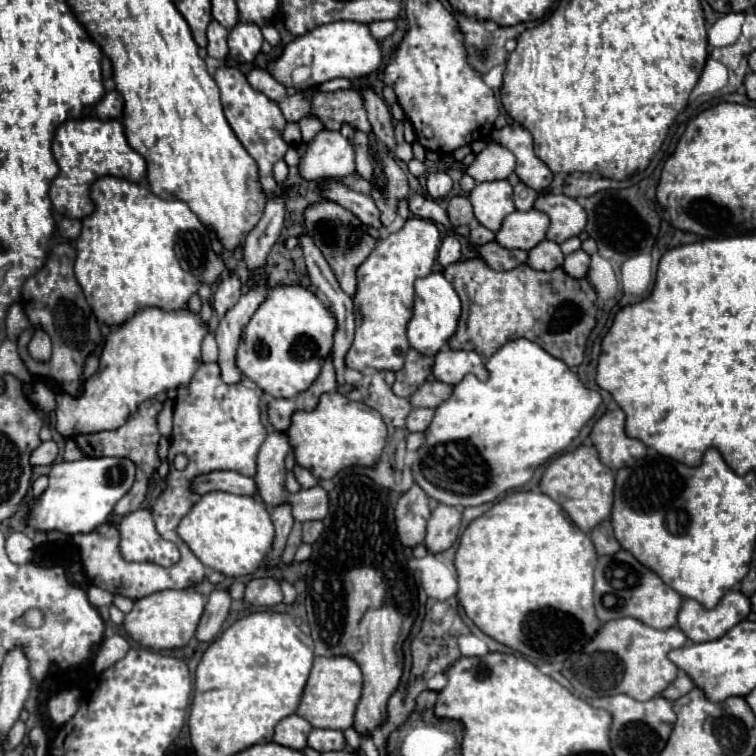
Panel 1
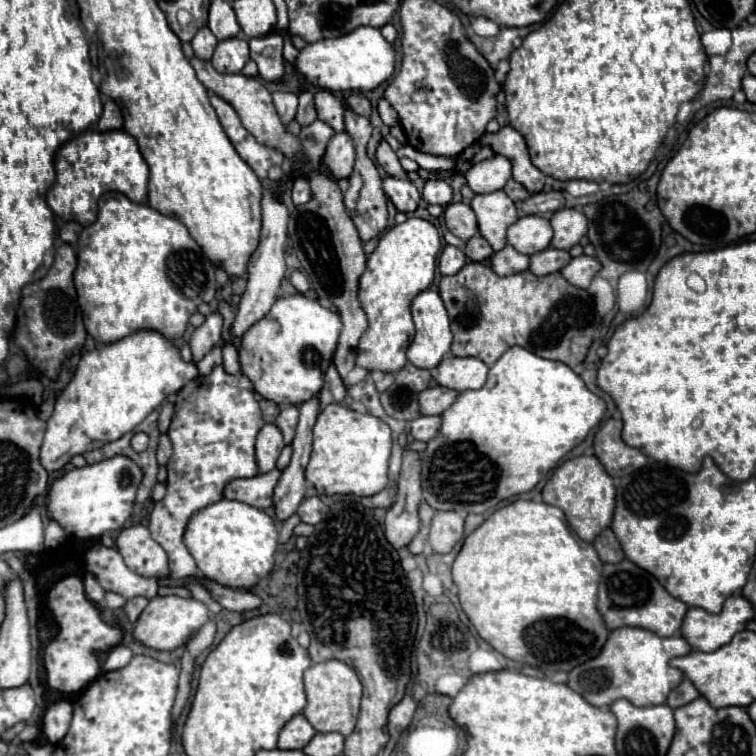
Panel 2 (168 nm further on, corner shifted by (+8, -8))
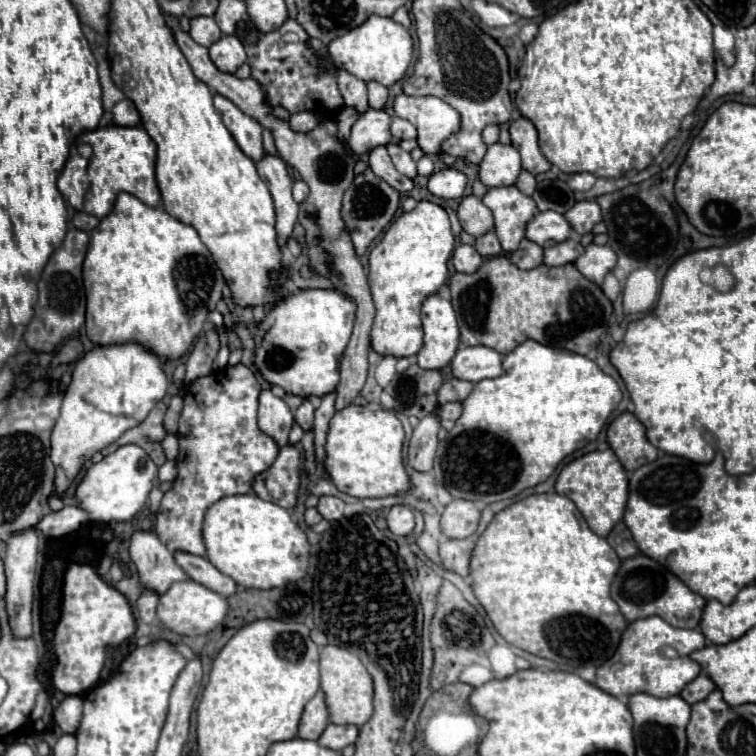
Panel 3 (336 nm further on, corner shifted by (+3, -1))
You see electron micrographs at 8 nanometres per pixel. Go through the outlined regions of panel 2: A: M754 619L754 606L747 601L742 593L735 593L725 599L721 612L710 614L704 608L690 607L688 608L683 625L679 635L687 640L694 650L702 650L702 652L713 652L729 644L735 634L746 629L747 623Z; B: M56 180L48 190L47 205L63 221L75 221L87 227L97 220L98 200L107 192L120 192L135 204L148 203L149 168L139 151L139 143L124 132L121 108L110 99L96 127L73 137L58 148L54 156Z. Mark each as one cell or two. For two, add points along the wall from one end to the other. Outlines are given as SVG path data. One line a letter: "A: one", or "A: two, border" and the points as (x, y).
A: one
B: two, border (96, 126), (100, 131), (123, 129)

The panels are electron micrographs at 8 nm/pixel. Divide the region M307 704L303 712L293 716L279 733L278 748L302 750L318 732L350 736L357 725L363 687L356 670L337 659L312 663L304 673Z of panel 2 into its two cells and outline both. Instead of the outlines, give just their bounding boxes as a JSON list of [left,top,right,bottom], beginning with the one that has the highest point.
[[302,659,363,736],[278,714,317,750]]

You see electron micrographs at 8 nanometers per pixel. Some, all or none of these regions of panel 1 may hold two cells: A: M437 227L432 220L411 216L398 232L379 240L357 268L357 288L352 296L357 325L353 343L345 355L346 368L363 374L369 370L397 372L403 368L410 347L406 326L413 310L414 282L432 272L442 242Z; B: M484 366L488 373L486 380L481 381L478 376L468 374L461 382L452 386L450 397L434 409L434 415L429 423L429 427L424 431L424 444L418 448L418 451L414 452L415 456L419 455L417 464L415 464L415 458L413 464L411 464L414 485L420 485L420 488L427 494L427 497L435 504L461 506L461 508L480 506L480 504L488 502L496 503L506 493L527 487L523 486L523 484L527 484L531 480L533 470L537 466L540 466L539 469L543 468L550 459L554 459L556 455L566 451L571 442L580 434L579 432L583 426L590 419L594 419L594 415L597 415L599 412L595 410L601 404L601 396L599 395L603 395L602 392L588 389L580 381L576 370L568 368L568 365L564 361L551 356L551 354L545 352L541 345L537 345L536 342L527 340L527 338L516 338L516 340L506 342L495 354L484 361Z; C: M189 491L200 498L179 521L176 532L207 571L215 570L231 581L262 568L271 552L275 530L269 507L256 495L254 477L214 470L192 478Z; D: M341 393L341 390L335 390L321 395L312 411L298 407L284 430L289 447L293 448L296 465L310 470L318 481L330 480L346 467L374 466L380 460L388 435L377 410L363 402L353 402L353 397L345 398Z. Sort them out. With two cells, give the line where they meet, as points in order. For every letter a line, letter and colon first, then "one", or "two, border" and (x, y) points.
A: one
B: one
C: two, border (255, 495), (214, 490), (203, 493), (200, 497)
D: one

